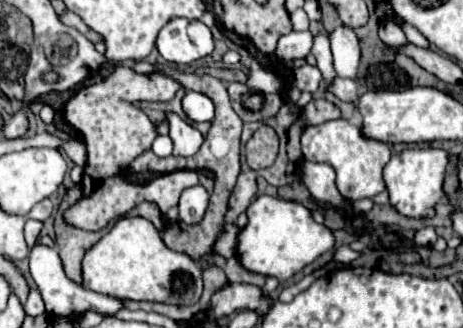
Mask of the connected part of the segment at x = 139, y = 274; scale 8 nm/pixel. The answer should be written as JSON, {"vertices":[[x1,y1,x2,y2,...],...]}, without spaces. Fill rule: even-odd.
{"vertices":[[123,217,123,219,119,219,119,221,113,225,113,229,111,229,97,245,93,245,93,247,85,253,85,257,83,257,83,287,89,289,89,291,95,291,95,293,103,293,103,295,121,299,121,301,155,301,155,303,167,303,167,305,179,305,179,307,181,307,181,305,195,305,195,303,199,301,201,291,203,291,203,277,201,277,199,265,197,265,189,255,171,251,171,249,163,243,161,233,153,227,151,221,147,221,147,219,143,219,143,217]]}

